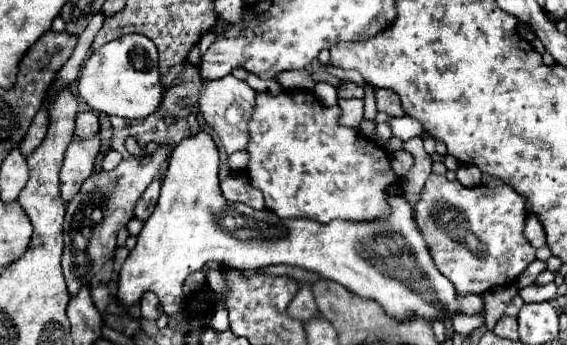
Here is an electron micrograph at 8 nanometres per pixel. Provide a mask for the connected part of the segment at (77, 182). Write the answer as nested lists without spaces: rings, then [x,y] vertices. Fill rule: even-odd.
[[[98,133],[94,137],[82,139],[82,141],[78,141],[78,137],[74,137],[74,141],[68,145],[64,165],[60,171],[60,189],[62,189],[64,201],[70,201],[78,193],[82,181],[86,177],[90,177],[98,151],[100,151]]]

